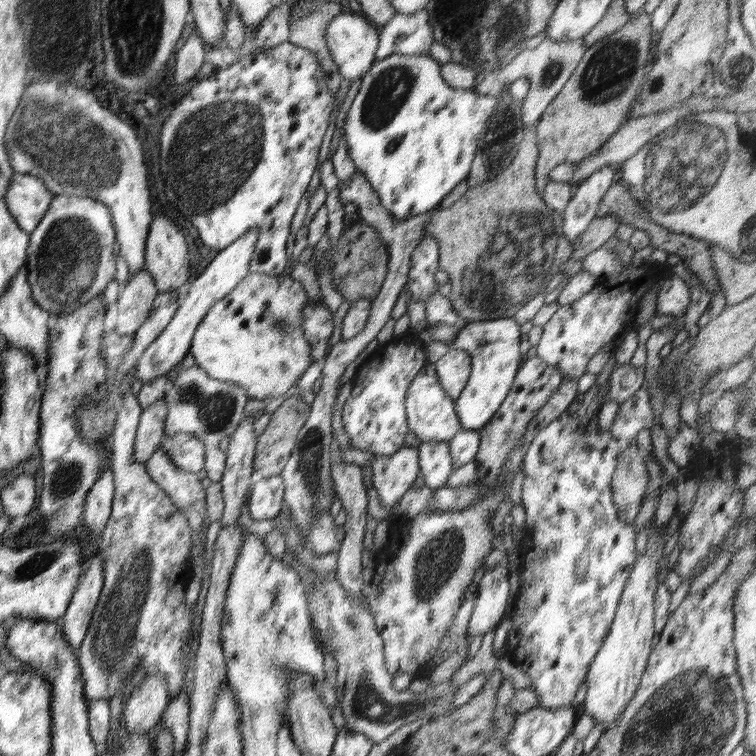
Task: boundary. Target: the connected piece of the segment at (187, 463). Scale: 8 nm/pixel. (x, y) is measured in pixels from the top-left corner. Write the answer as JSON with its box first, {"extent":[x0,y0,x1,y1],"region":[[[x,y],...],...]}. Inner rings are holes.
{"extent":[161,433,205,474],"region":[[[178,433],[163,439],[161,445],[176,467],[196,474],[205,468],[205,445],[194,435]]]}

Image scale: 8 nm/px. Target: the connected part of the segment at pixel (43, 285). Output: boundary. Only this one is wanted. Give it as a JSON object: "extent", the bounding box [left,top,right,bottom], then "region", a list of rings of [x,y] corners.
{"extent":[27,196,116,316],"region":[[[55,196],[40,224],[29,235],[27,260],[27,283],[32,289],[34,302],[49,314],[64,316],[72,314],[89,300],[98,296],[116,274],[115,230],[109,208],[103,202],[87,196]]]}

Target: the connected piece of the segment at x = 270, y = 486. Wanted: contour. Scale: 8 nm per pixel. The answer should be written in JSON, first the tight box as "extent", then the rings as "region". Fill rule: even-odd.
{"extent":[248,476,285,520],"region":[[[279,476],[260,480],[251,488],[248,506],[254,520],[273,519],[281,513],[285,484]]]}

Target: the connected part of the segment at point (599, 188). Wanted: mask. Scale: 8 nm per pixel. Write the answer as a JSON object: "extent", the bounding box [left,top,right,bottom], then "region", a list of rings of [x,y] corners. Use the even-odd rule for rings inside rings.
{"extent":[562,166,618,244],"region":[[[604,166],[574,186],[572,199],[563,212],[562,231],[572,244],[596,218],[603,196],[610,185],[618,180],[618,174],[617,167]]]}

